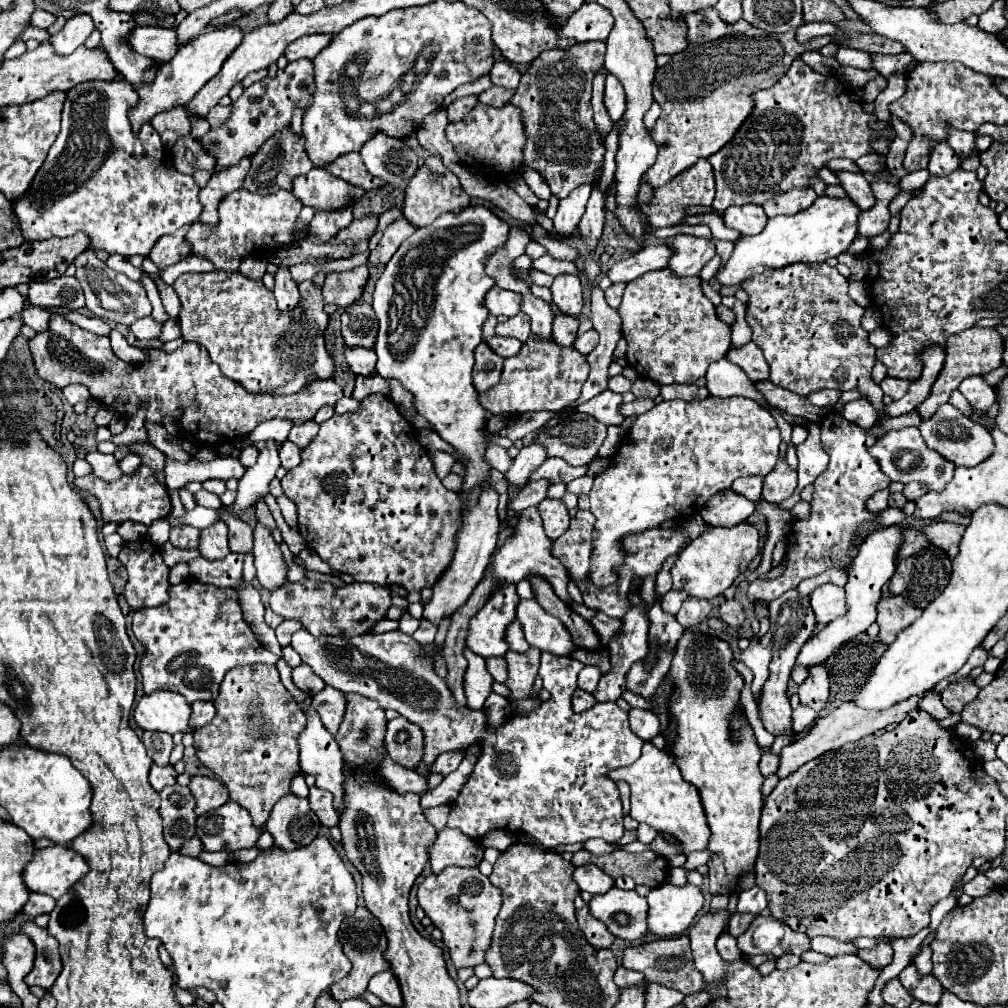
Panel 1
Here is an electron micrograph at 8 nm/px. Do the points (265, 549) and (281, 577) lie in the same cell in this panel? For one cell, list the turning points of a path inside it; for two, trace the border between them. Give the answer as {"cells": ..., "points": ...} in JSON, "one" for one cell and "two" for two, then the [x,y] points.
{"cells":"one","points":[[268,564]]}

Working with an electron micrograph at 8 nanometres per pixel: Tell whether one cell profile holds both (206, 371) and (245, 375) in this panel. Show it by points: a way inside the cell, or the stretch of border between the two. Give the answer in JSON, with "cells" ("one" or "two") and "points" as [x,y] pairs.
{"cells":"two","points":[[201,345],[206,348],[210,359],[217,364],[221,372],[225,373],[225,376],[232,378],[249,392],[255,394],[263,393],[265,395]]}

